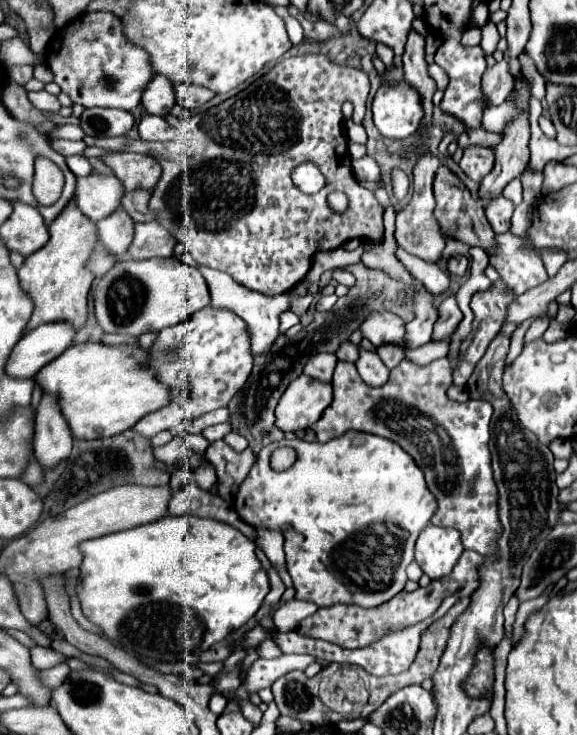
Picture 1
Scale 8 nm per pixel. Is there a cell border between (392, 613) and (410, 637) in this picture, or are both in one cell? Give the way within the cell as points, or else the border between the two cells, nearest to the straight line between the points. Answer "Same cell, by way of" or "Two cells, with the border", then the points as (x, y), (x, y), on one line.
Two cells, with the border (367, 645), (371, 645), (377, 638), (383, 637), (388, 631), (405, 629), (420, 621), (425, 621), (427, 618), (431, 618), (439, 609)

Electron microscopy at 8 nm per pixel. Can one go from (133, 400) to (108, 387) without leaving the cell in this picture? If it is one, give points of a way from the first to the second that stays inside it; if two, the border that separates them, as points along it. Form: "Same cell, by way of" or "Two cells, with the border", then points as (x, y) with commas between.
Same cell, by way of (121, 387)

